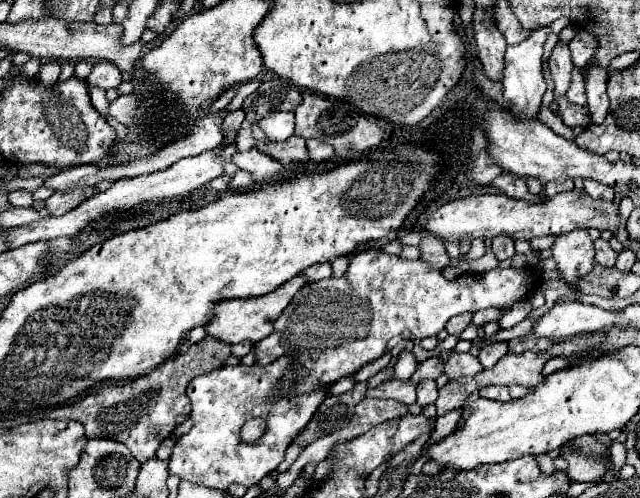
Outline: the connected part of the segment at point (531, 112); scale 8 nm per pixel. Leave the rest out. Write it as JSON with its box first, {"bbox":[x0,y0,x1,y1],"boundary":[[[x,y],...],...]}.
{"bbox":[504,18,570,118],"boundary":[[[560,18],[556,20],[552,26],[548,28],[540,28],[536,32],[532,32],[526,40],[522,40],[520,44],[516,46],[508,46],[506,48],[506,68],[504,68],[504,98],[510,102],[510,108],[526,118],[536,118],[538,110],[540,110],[540,102],[542,102],[542,96],[546,92],[546,82],[544,82],[544,76],[542,76],[542,54],[544,54],[544,42],[548,38],[550,32],[554,34],[560,34],[562,28],[566,28],[570,24],[568,18]]]}

